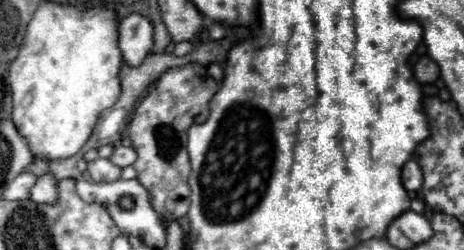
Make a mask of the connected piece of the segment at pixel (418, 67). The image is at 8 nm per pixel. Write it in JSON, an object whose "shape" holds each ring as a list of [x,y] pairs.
{"shape":[[[422,56],[414,66],[414,76],[422,85],[436,82],[438,76],[440,76],[438,64],[432,58]]]}

